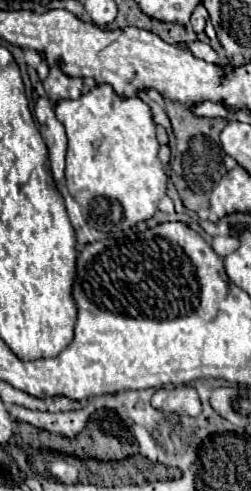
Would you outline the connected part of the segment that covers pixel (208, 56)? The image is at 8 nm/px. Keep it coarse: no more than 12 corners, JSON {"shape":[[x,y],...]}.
{"shape":[[200,40],[182,44],[204,62],[226,66],[226,62],[208,44]]}

